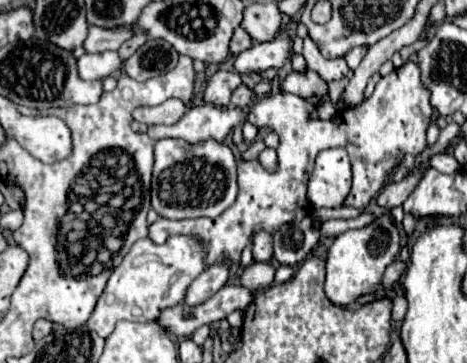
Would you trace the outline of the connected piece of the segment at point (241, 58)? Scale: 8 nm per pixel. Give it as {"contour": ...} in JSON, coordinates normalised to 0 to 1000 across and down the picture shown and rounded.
{"contour":[[[615,66],[610,77],[597,83],[597,99],[576,116],[555,116],[516,143],[503,165],[503,193],[512,204],[546,204],[567,187],[602,187],[610,165],[623,149],[623,99],[619,99],[623,72]]]}

